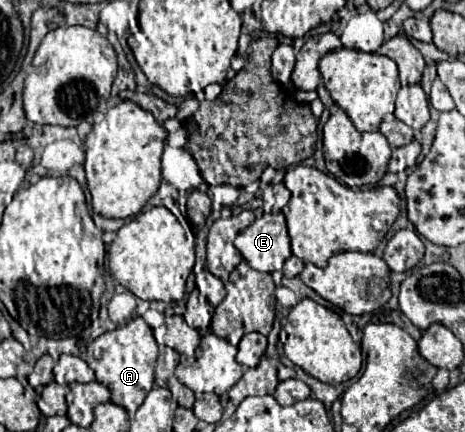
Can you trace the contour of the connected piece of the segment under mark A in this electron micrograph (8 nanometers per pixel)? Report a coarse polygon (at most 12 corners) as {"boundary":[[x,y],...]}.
{"boundary":[[135,317],[87,345],[111,401],[135,415],[153,387],[157,343]]}

